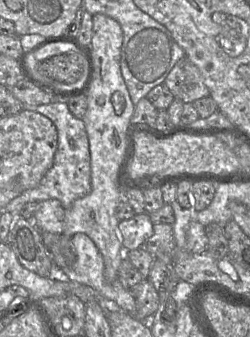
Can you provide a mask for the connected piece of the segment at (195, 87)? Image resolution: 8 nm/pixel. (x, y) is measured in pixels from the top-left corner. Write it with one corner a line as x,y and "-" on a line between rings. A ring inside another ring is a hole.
186,56
177,61
164,84
175,98
179,98
184,103
193,103
201,97
210,96
199,69

